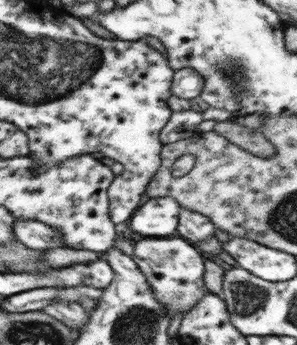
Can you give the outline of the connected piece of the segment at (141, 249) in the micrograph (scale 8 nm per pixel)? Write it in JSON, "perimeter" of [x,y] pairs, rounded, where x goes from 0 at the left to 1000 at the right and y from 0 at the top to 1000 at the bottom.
{"perimeter":[[[556,684],[542,690],[458,690],[451,696],[451,757],[468,786],[508,823],[522,870],[556,893],[556,910],[569,925],[582,916],[623,916],[677,864],[707,846],[690,829],[684,803],[690,797],[687,748],[663,725],[657,707],[603,684]]]}

